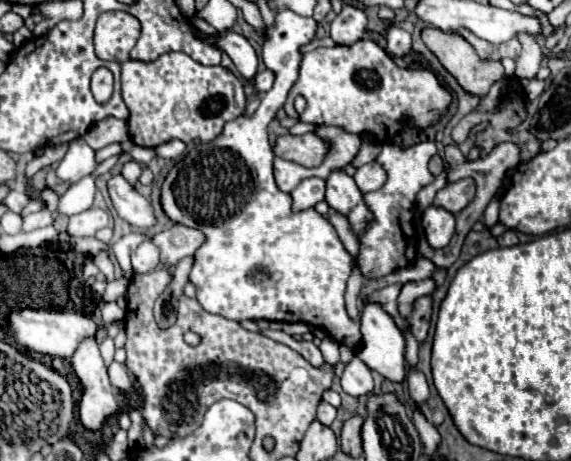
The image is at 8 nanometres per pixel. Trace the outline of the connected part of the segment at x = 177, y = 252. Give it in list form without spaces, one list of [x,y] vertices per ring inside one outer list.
[[[175,224],[173,228],[153,236],[153,244],[159,246],[161,264],[165,266],[175,266],[181,258],[193,256],[203,242],[205,242],[203,232],[197,232],[197,228],[189,228],[183,224]]]

